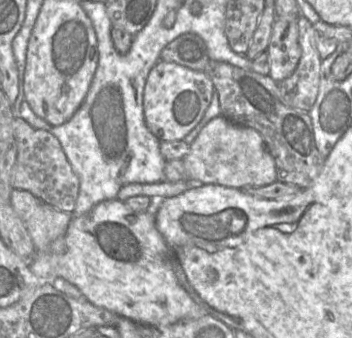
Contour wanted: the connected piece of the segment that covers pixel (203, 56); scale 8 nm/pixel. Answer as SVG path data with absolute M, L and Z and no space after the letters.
M185 33L163 48L160 60L175 62L192 70L204 71L210 58L203 39L197 34Z

